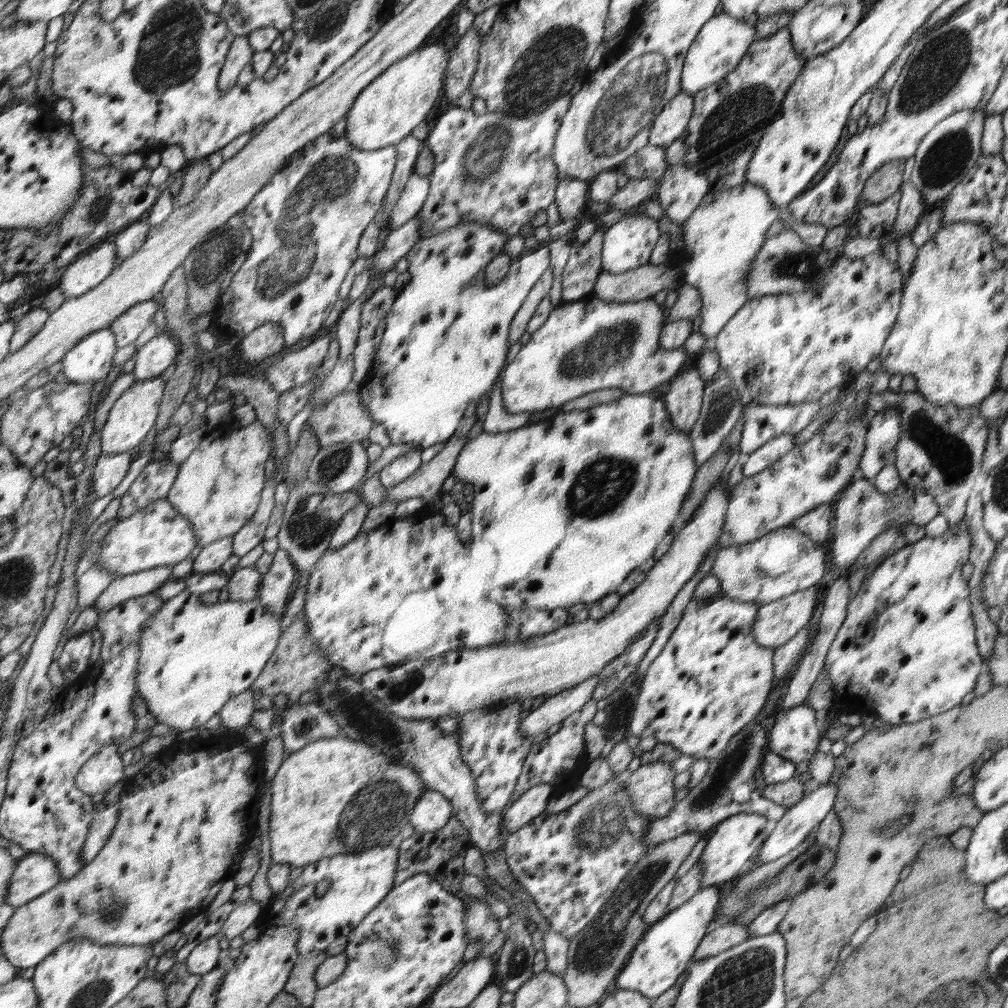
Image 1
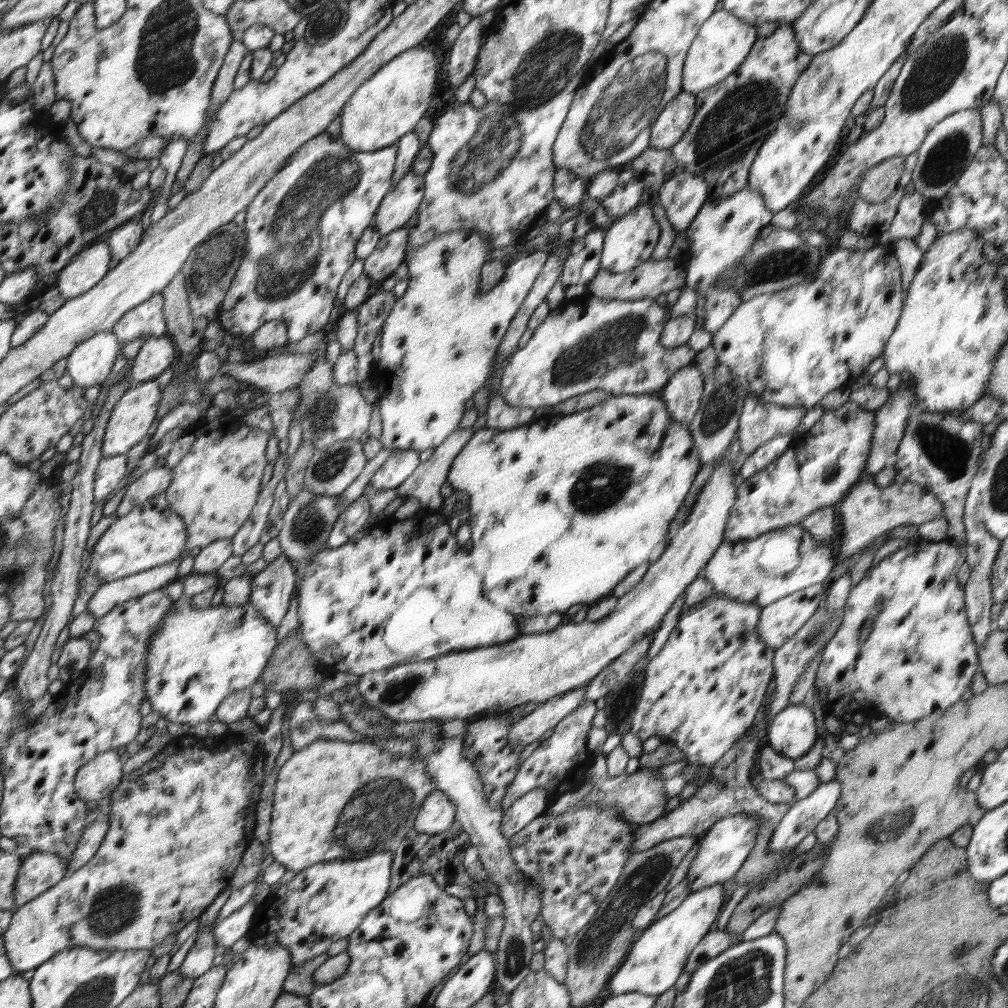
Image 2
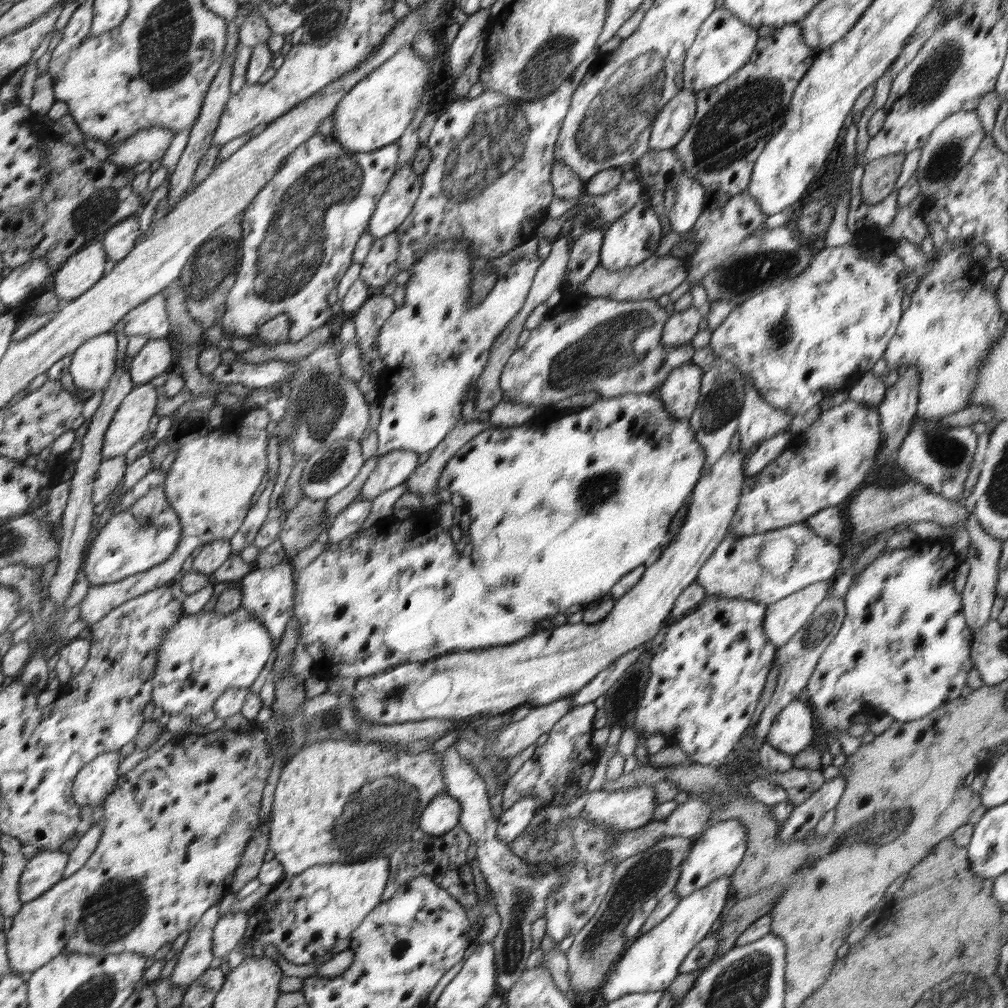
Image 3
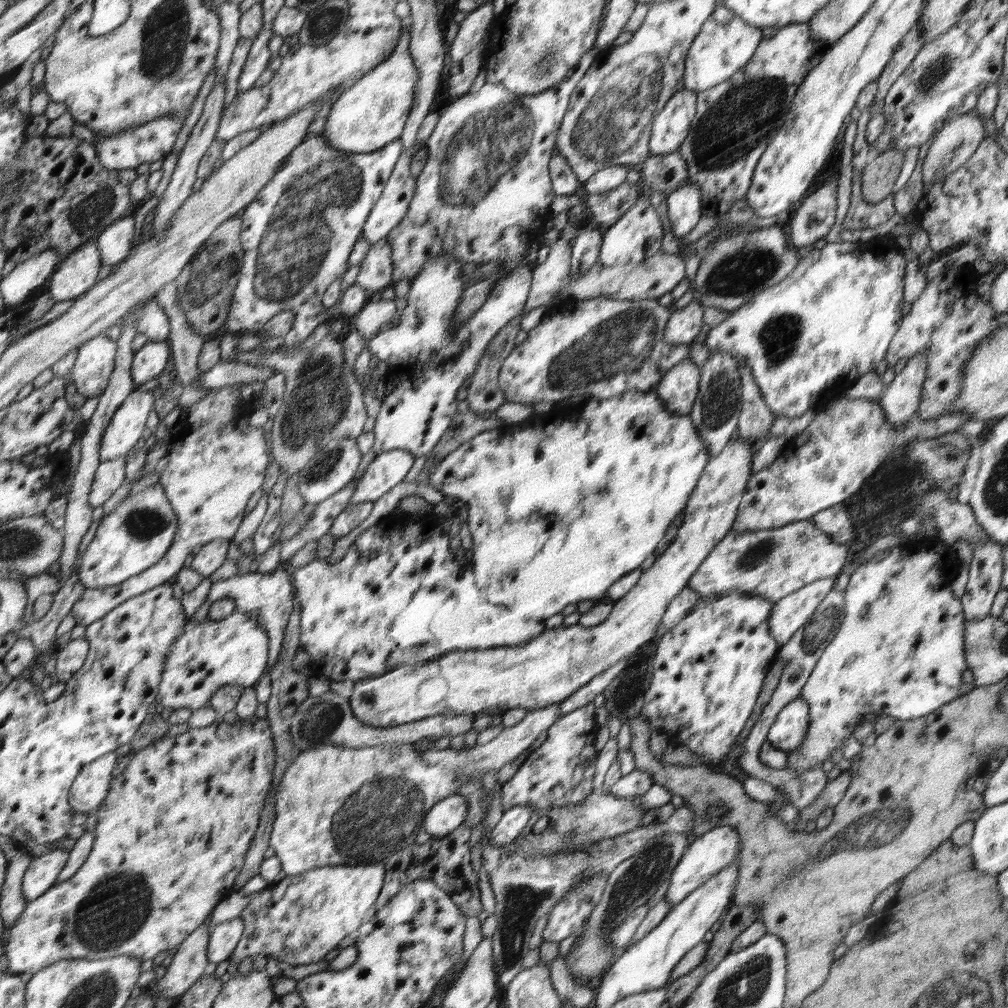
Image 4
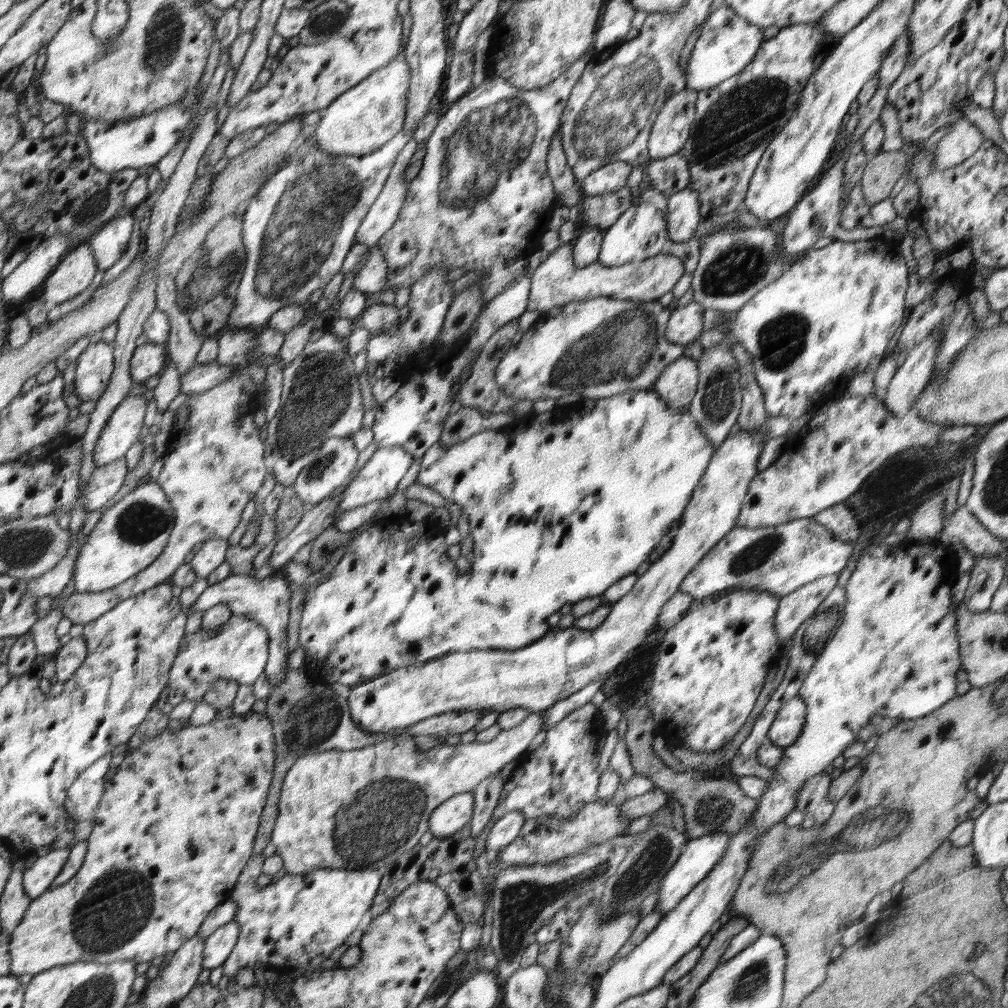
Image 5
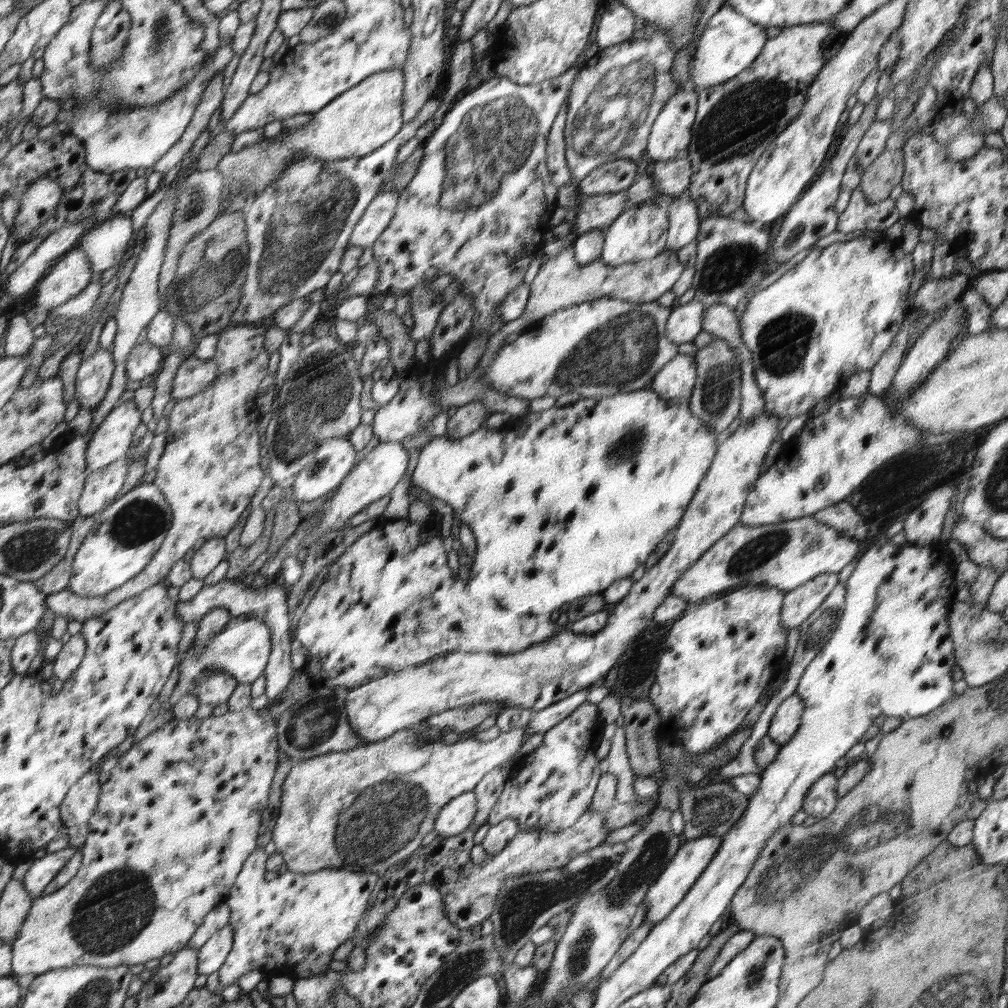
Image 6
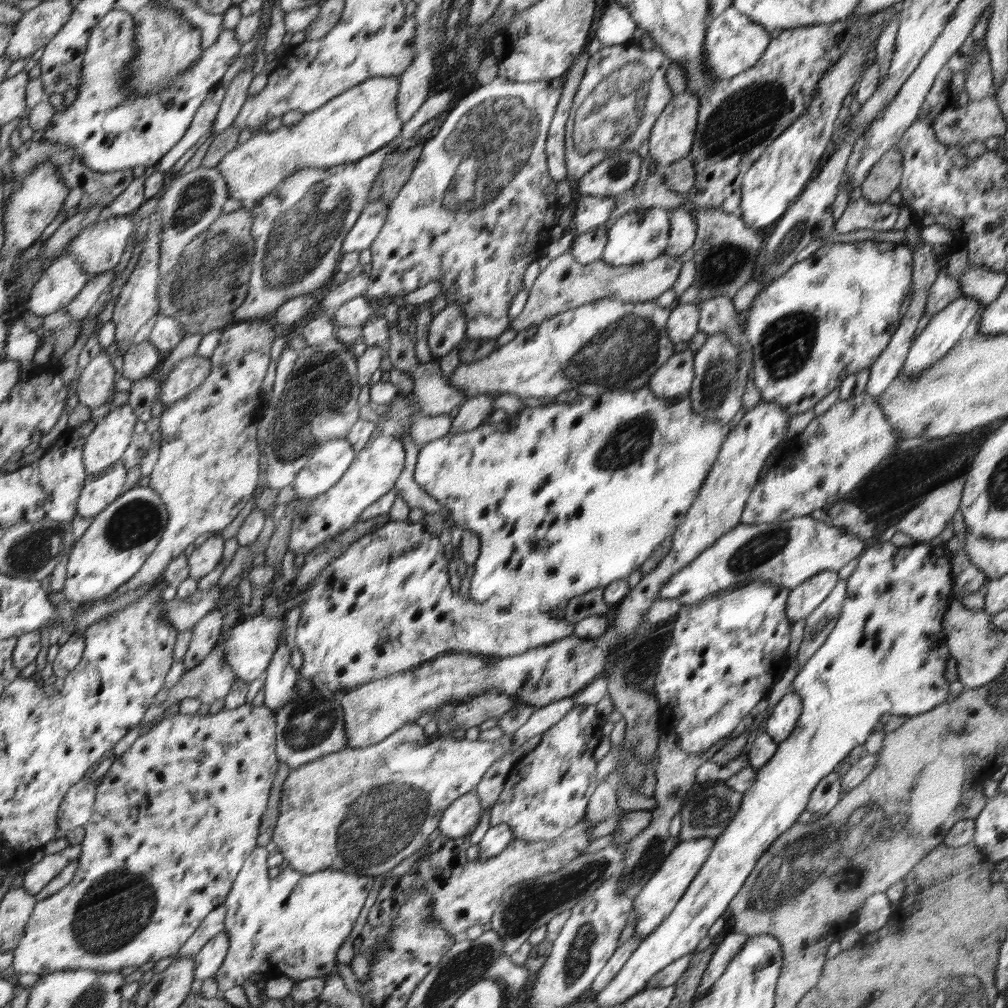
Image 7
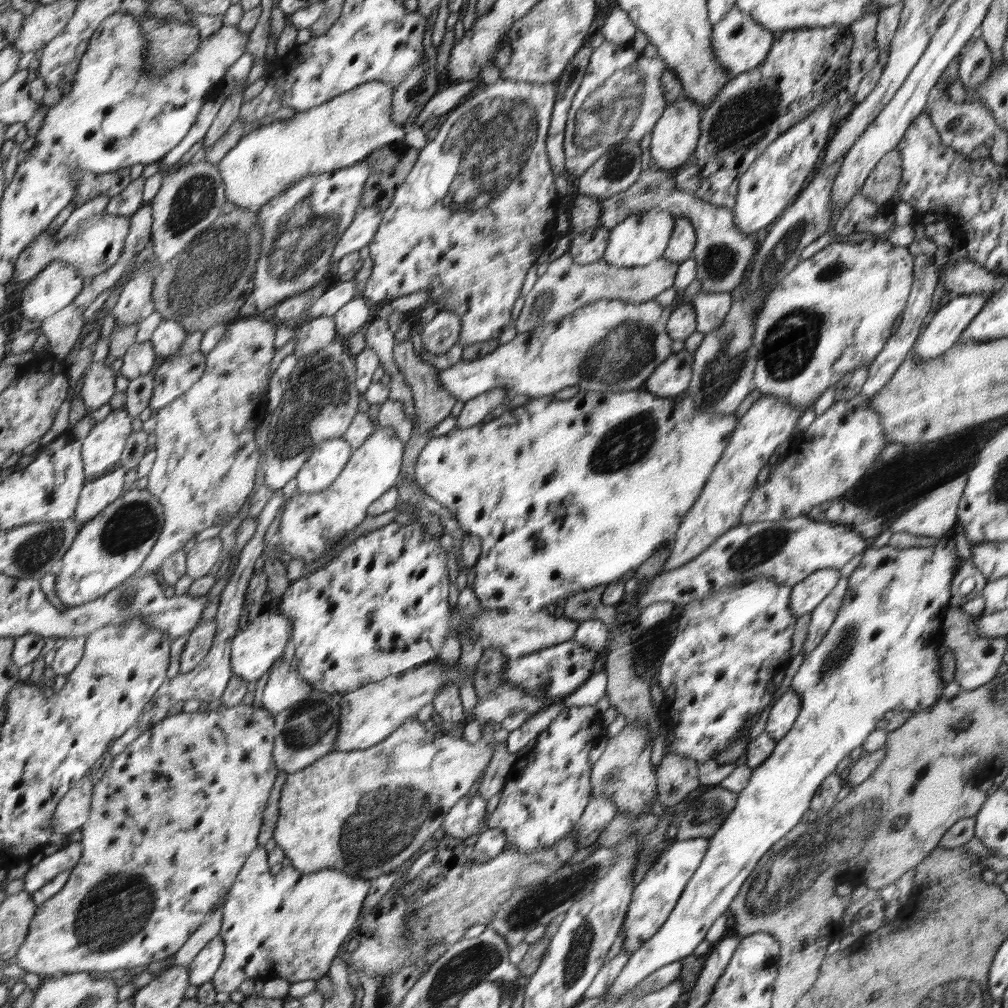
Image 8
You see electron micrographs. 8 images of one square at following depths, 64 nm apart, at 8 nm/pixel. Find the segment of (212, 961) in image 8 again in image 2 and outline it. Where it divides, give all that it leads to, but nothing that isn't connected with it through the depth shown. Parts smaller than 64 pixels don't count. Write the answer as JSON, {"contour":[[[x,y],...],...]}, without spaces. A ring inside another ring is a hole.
{"contour":[[[248,901],[232,916],[228,916],[215,930],[219,945],[232,948],[238,940],[246,936],[255,918],[256,910],[258,905],[254,901]]]}

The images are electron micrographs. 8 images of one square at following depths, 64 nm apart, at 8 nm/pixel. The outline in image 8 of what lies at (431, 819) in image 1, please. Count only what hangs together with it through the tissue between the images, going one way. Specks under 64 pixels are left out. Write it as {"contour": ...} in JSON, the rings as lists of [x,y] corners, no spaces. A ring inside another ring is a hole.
{"contour":[[[479,795],[464,796],[459,803],[452,806],[452,810],[444,815],[443,829],[447,835],[466,839],[477,832],[486,822],[486,806]]]}

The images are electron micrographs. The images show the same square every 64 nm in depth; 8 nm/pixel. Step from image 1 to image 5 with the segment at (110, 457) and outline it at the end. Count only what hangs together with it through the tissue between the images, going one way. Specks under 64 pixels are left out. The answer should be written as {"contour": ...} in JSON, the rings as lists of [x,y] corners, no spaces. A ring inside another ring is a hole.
{"contour":[[[125,459],[98,467],[84,496],[84,505],[88,507],[88,510],[95,511],[105,508],[106,504],[122,490],[128,478],[128,470],[128,462]]]}

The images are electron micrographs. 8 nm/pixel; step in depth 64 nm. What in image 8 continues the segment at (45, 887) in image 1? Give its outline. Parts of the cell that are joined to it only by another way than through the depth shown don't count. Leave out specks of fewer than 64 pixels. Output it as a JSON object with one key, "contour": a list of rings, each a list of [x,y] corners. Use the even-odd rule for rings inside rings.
{"contour":[[[82,840],[74,843],[67,842],[56,853],[43,858],[36,866],[29,869],[25,876],[25,890],[36,894],[63,872],[74,870],[83,859],[84,851]]]}

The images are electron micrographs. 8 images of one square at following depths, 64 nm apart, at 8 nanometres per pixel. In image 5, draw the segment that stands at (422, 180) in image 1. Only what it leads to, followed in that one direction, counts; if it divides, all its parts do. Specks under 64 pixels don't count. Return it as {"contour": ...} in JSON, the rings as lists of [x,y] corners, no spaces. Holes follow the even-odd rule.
{"contour":[[[412,137],[400,152],[391,168],[391,175],[386,186],[358,231],[358,244],[366,244],[369,248],[375,247],[386,231],[395,226],[411,184],[405,178],[406,166],[419,147],[420,144]]]}

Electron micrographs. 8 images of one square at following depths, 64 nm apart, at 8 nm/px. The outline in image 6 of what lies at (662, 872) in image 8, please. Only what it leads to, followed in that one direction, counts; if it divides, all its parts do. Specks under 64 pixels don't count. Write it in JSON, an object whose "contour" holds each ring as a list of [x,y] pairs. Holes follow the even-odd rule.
{"contour":[[[718,835],[703,836],[683,843],[683,846],[679,849],[675,858],[671,860],[668,867],[663,871],[663,874],[657,878],[656,882],[648,888],[646,896],[642,898],[642,903],[645,903],[647,906],[644,923],[652,923],[652,926],[654,926],[671,914],[674,907],[678,906],[680,900],[682,900],[688,890],[692,888],[692,884],[694,884],[694,882],[700,878],[700,874],[706,870],[706,866],[708,866],[710,860],[714,858],[714,854],[720,850],[720,846],[722,846],[722,836]]]}

